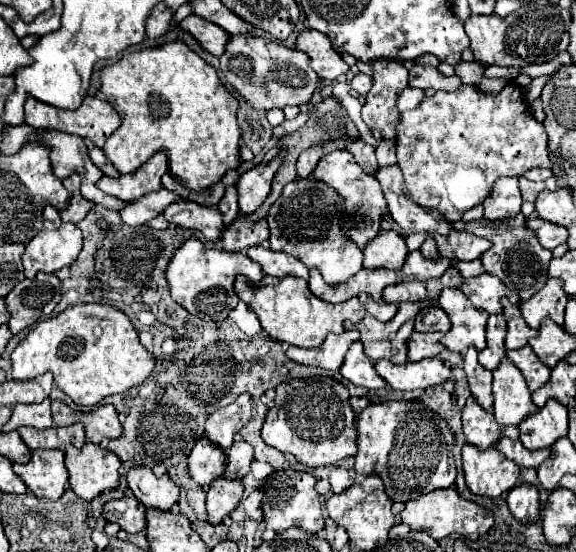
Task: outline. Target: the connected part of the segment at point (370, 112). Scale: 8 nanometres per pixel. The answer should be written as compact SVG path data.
M388 59L372 61L372 71L372 89L362 107L362 119L370 129L380 131L384 139L394 139L400 119L396 101L408 87L408 71L400 61Z

